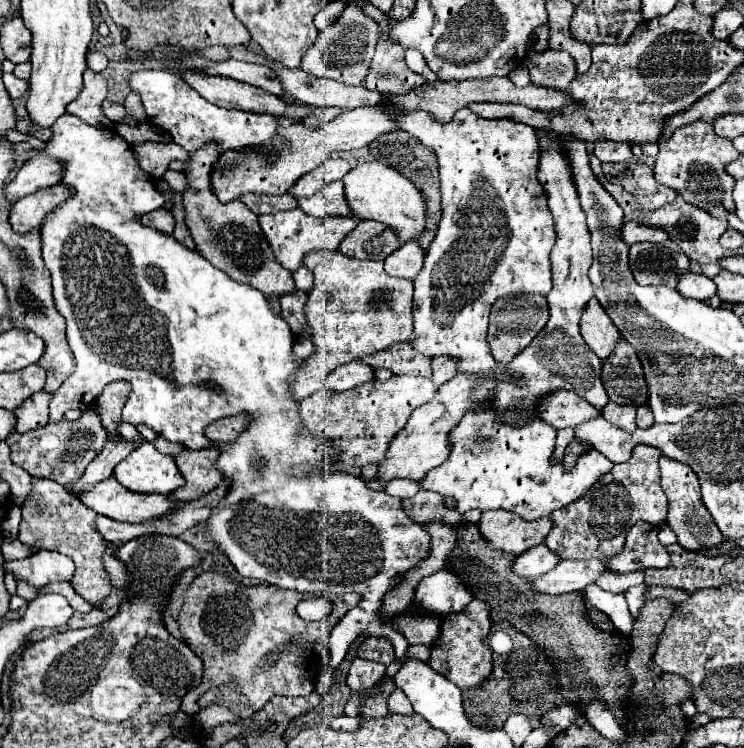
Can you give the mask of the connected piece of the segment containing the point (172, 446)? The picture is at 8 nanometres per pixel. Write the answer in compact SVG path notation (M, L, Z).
M156 436L156 440L154 440L152 444L156 446L156 450L158 450L158 452L162 452L162 454L168 454L168 456L176 456L176 454L180 454L180 452L184 450L184 446L182 446L182 444L170 442L170 440L162 438L162 436Z

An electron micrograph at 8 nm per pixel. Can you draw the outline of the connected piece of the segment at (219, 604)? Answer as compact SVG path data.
M204 572L186 592L186 602L180 612L180 630L184 642L202 658L204 662L204 678L202 684L191 689L183 698L180 710L188 715L200 711L198 698L214 686L232 686L238 694L244 694L252 710L260 710L272 696L308 696L314 692L314 676L326 666L330 660L328 636L338 620L360 602L360 596L350 592L342 596L334 596L334 610L322 622L306 622L296 614L296 604L300 600L310 598L310 594L284 590L278 586L244 586L230 582L226 574Z

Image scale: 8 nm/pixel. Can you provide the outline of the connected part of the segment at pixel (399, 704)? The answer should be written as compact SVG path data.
M396 688L394 694L390 696L390 710L392 712L400 712L400 714L412 714L414 712L410 700L406 698L406 694L400 688Z

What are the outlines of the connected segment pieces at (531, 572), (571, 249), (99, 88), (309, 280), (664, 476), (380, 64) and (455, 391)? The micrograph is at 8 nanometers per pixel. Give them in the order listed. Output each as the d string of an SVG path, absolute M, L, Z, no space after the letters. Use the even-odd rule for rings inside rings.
M546 544L534 546L534 550L526 550L526 554L520 554L514 560L514 572L522 574L524 578L536 578L556 568L560 560L562 558L554 554Z
M536 130L540 144L540 164L538 164L538 182L544 186L548 196L548 206L554 216L556 226L556 244L552 248L552 278L554 288L548 294L550 302L550 322L546 330L530 342L516 358L504 368L494 370L496 390L492 398L492 406L498 412L498 418L512 426L530 424L538 416L538 402L556 390L574 390L578 396L588 396L588 402L602 410L608 404L608 394L602 386L600 372L602 360L586 346L580 336L580 316L594 296L594 286L588 278L588 270L592 266L592 248L590 248L590 232L586 226L586 214L580 206L576 186L572 182L570 160L566 158L566 148L562 148L560 136L548 130ZM504 372L510 374L516 382L504 380Z
M86 70L84 72L84 88L78 94L78 98L66 106L66 112L82 118L90 126L114 130L116 124L110 122L102 112L102 102L106 98L106 92L108 92L106 80L100 74Z
M300 266L296 272L292 272L292 276L294 276L294 282L296 282L296 288L298 290L304 290L304 292L310 292L312 290L314 276L312 276L312 272L308 268Z
M662 456L660 458L660 482L668 498L668 526L678 536L678 542L688 550L704 550L704 548L712 548L720 544L722 532L718 530L718 526L714 526L714 520L710 518L710 512L706 510L702 502L700 482L698 482L698 476L692 472L692 468L678 460Z
M378 10L374 20L382 26L382 36L376 46L374 62L366 76L364 86L368 90L378 90L380 94L408 94L410 90L422 86L426 80L424 76L412 72L404 60L404 48L388 38L388 18L384 12Z
M458 374L446 384L442 384L428 404L414 410L412 418L398 432L398 438L394 438L394 442L390 444L390 450L386 452L386 462L378 466L378 478L384 482L390 482L394 478L408 478L420 482L428 470L440 466L450 454L450 432L454 430L454 426L458 426L462 416L474 406L474 386L476 378L472 374Z

